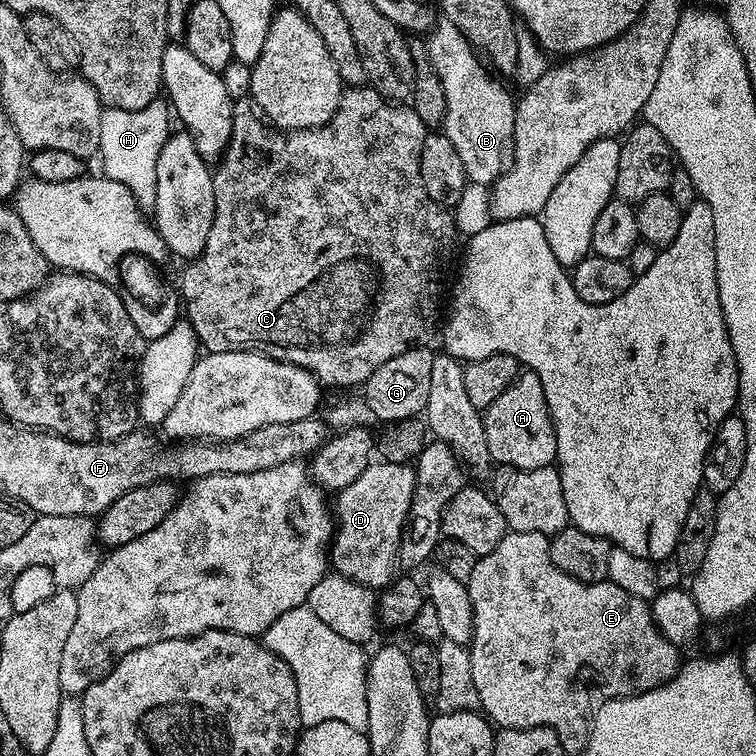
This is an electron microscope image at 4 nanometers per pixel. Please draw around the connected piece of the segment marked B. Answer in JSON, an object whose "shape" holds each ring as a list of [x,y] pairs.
{"shape":[[[441,19],[426,43],[431,65],[446,94],[443,135],[448,137],[454,150],[458,150],[465,177],[471,183],[491,186],[512,163],[512,135],[516,121],[514,96],[495,80],[497,77],[485,67],[476,49],[452,21]]]}

